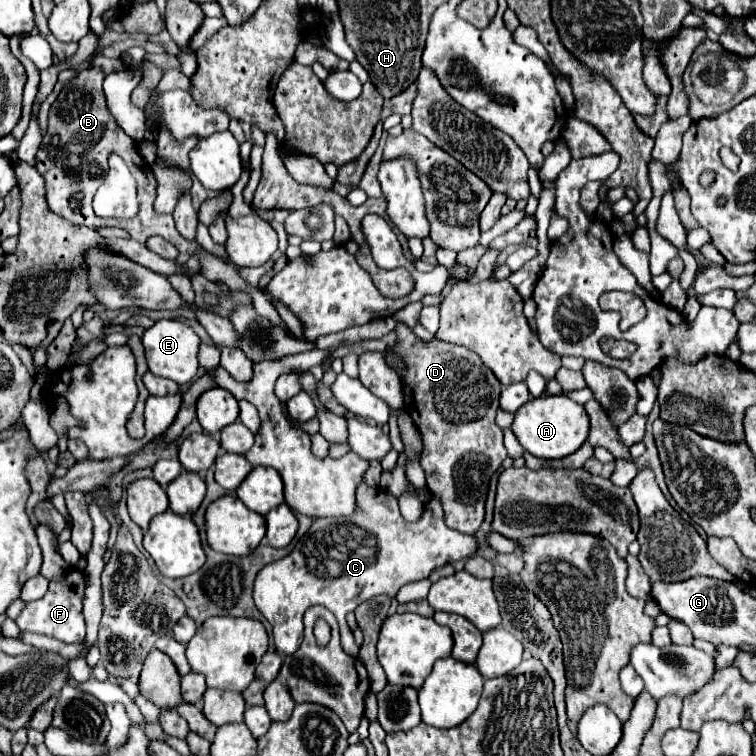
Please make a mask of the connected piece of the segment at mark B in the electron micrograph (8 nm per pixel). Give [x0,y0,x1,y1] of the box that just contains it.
[35,66,201,254]

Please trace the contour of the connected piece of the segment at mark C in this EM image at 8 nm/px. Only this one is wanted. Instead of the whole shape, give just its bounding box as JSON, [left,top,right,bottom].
[253,484,475,656]

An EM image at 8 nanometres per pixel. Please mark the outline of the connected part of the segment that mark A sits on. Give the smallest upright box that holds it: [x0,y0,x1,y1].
[513,394,589,458]

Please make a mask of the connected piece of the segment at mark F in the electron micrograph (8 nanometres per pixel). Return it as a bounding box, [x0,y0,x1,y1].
[15,568,85,644]

